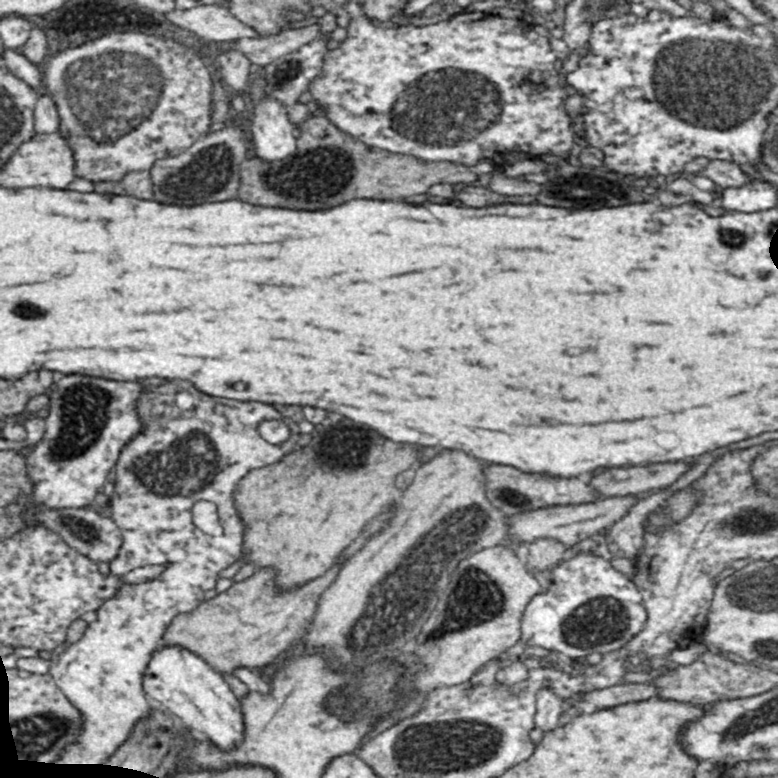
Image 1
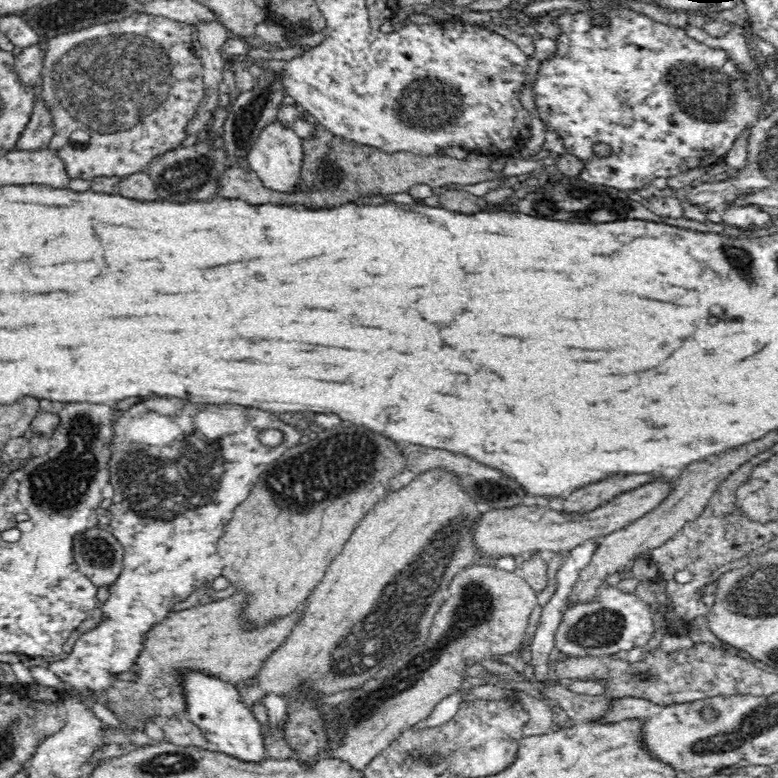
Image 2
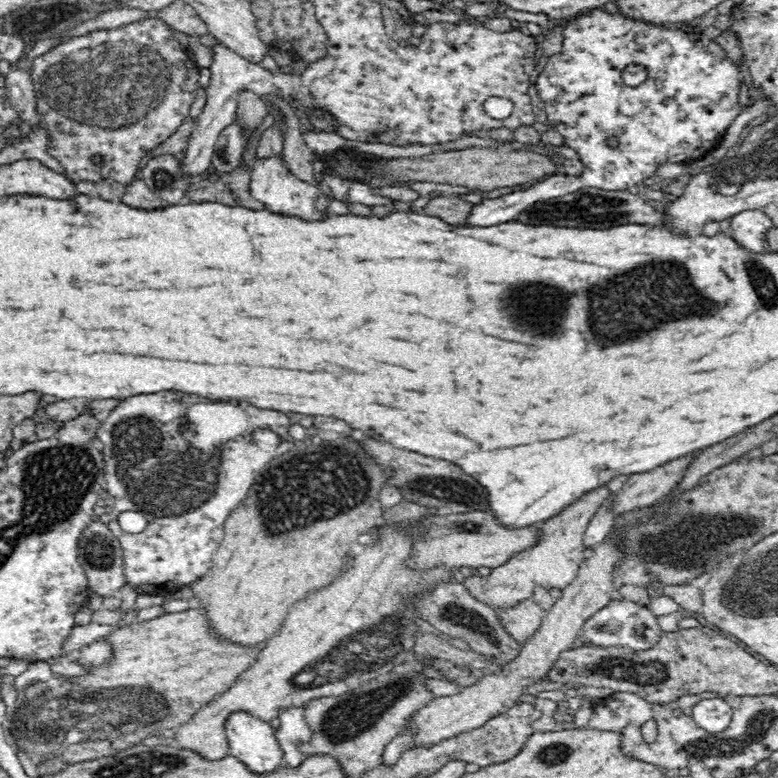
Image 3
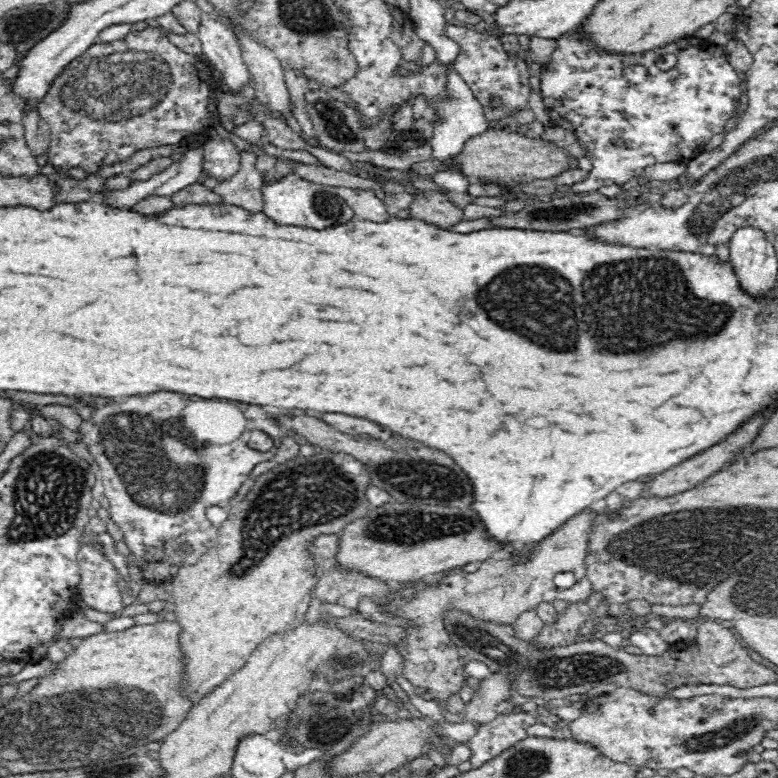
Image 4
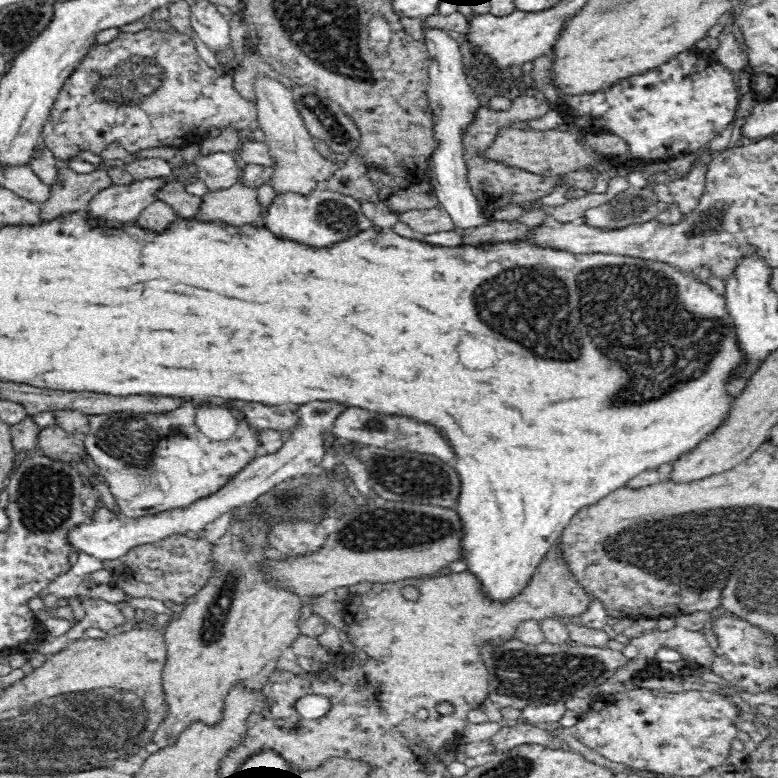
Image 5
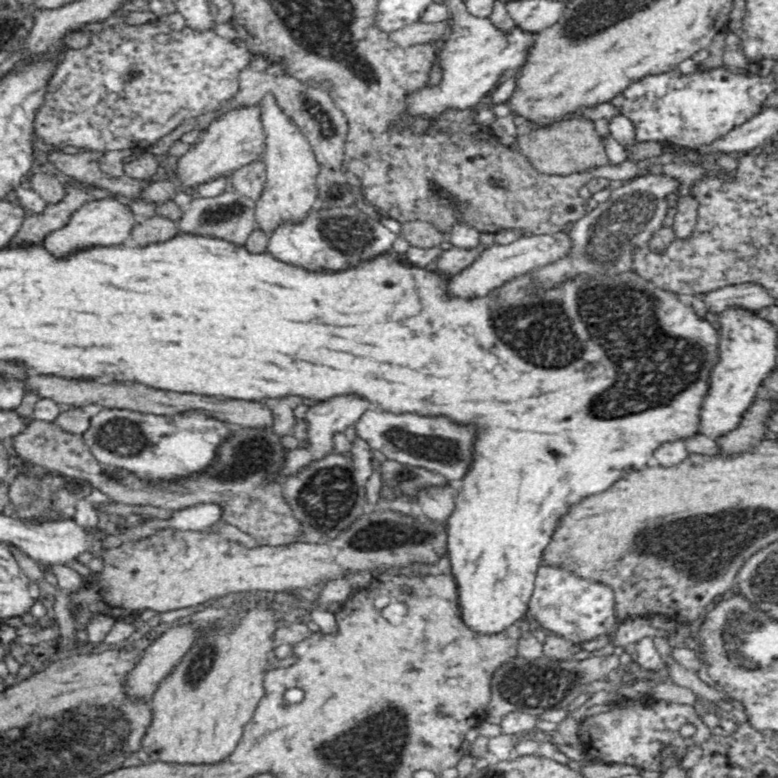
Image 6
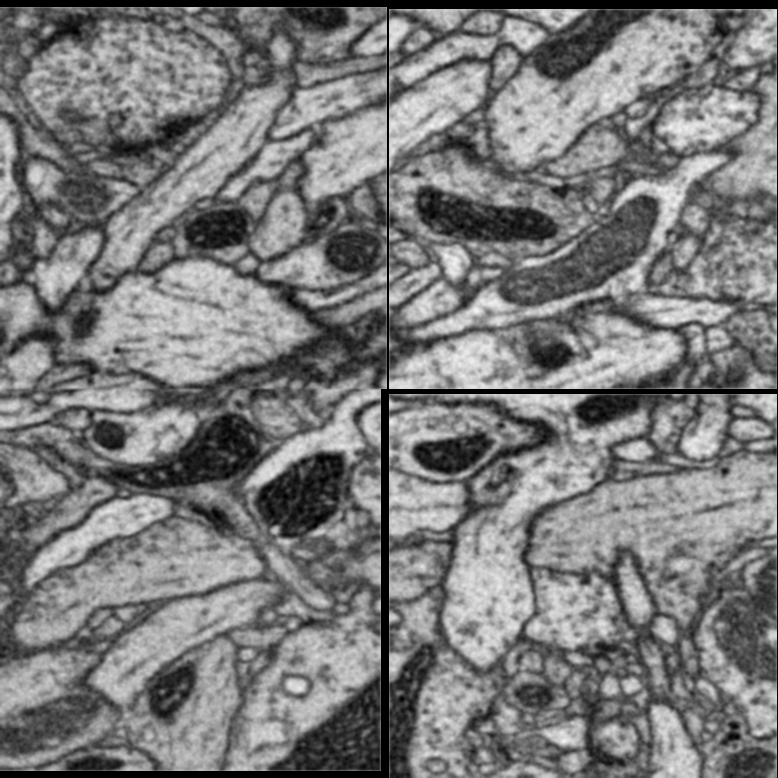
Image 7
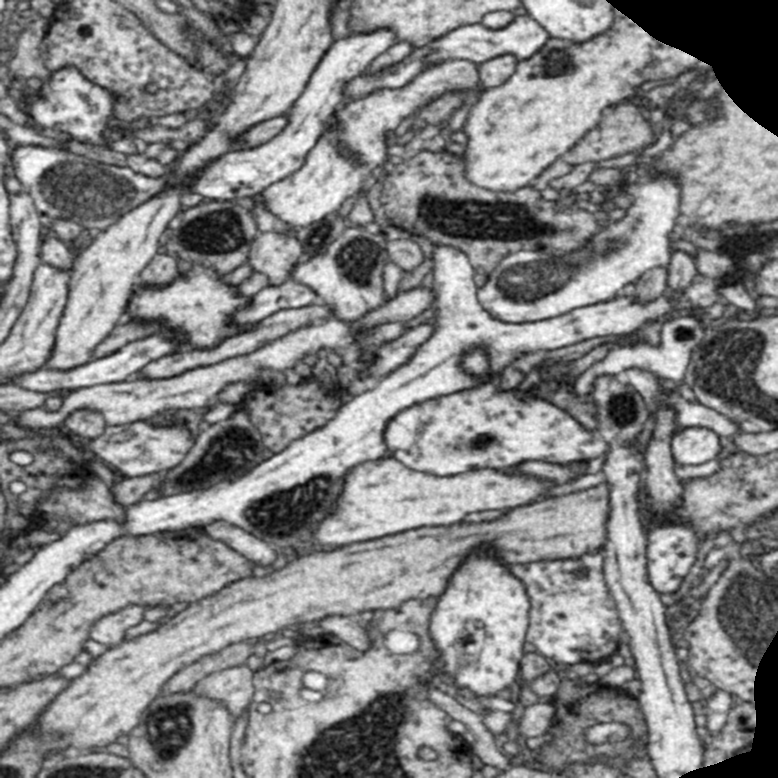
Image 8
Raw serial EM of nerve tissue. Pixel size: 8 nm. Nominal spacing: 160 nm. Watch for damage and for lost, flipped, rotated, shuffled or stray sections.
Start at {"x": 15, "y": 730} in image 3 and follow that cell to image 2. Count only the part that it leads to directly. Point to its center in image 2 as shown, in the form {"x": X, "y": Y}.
{"x": 217, "y": 638}

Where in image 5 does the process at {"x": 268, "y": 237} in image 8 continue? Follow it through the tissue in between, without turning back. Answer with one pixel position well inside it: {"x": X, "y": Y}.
{"x": 300, "y": 170}

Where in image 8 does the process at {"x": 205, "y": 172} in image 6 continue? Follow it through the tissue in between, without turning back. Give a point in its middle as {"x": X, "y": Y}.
{"x": 298, "y": 36}

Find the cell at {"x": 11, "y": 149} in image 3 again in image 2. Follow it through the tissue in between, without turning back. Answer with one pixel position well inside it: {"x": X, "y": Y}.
{"x": 38, "y": 135}

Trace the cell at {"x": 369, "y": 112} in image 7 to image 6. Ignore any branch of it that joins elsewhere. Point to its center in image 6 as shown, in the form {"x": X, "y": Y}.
{"x": 473, "y": 56}

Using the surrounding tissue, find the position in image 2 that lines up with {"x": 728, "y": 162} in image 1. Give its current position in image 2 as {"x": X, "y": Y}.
{"x": 724, "y": 169}

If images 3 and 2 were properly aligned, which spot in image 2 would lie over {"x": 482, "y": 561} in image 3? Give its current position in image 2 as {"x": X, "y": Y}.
{"x": 481, "y": 560}

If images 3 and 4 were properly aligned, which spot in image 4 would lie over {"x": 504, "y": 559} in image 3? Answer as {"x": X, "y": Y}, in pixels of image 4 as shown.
{"x": 505, "y": 557}

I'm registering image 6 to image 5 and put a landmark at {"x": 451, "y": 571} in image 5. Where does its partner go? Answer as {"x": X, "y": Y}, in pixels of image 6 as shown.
{"x": 451, "y": 575}

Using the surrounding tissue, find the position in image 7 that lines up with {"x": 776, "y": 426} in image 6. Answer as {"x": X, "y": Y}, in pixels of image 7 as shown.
{"x": 766, "y": 434}

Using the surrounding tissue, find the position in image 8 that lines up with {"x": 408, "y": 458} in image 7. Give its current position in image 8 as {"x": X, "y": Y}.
{"x": 409, "y": 453}

